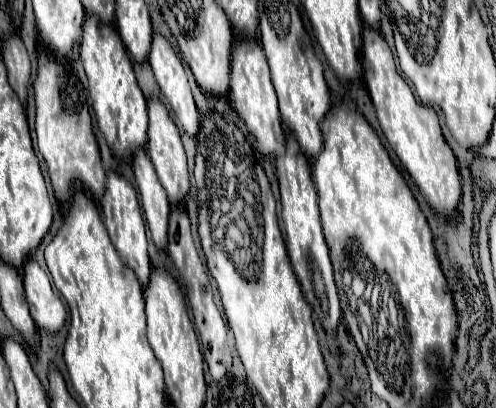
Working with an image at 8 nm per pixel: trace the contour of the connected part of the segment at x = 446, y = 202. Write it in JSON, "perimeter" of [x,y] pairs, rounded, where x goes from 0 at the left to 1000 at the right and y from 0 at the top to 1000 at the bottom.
{"perimeter":[[[732,59],[730,105],[728,137],[736,172],[736,206],[756,255],[760,289],[780,348],[788,353],[788,363],[821,412],[825,431],[833,436],[833,446],[841,451],[865,505],[881,525],[905,534],[917,529],[921,500],[929,490],[929,431],[921,417],[917,377],[893,338],[881,275],[853,265],[853,255],[841,250],[825,206],[800,176],[792,127],[776,103],[776,93],[768,88],[768,78]]]}

